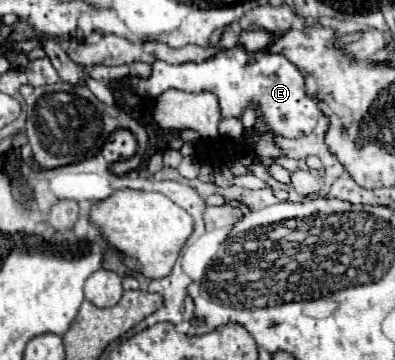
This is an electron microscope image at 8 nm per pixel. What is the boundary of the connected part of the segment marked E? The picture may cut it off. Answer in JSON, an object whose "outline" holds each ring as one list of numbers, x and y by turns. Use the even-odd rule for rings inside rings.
{"outline":[[240,48,224,50,214,58,204,60,202,64,186,62,186,64,174,66,162,60,156,60,152,64,152,72,148,78,126,76,126,78,108,82,110,90,122,88,122,86,132,86,138,96,152,96,152,98,160,96,164,90,170,90,170,88,184,90,184,92,210,90,218,96,224,118,238,116,250,102,256,102,258,116,270,124,274,136,282,136,282,138,298,138,298,136,310,134,322,114,322,110,318,108,318,98,308,96,304,76,296,64,292,64,282,54,246,52]]}

